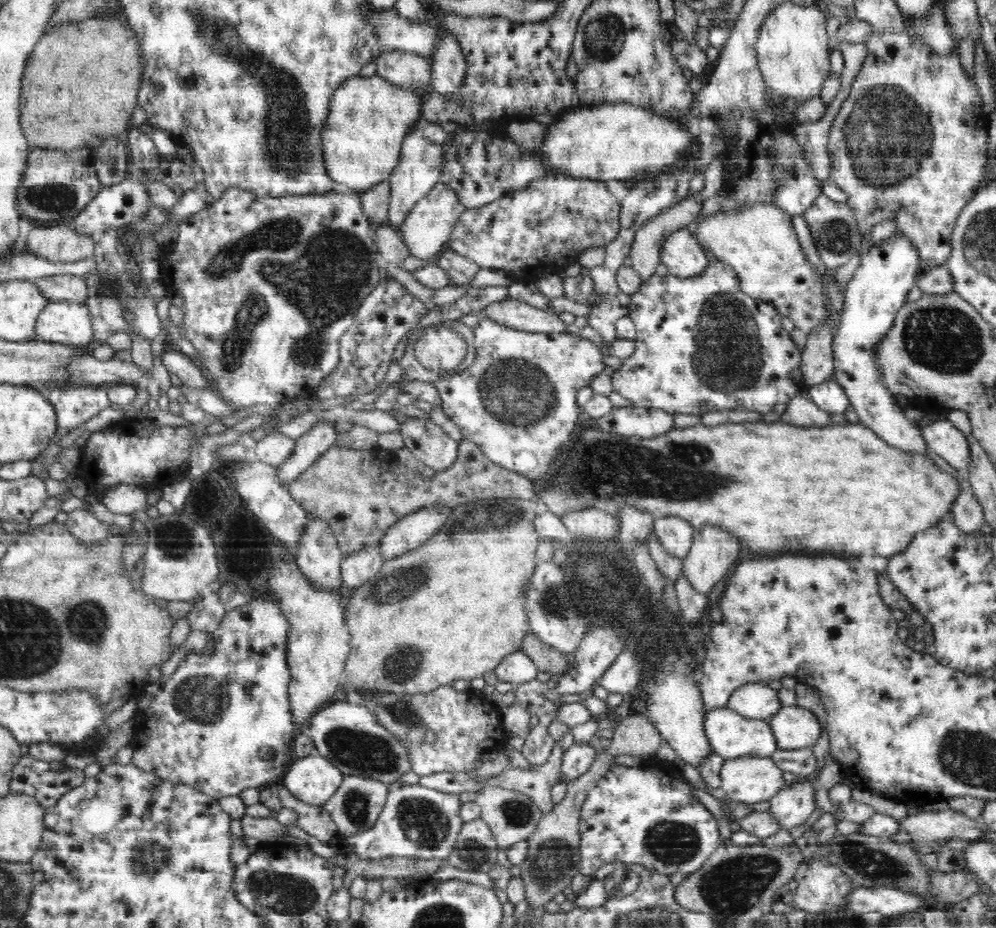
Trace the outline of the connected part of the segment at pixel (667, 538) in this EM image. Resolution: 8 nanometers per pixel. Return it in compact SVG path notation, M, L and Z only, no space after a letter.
M666 516L653 520L653 535L666 552L683 559L694 542L697 530L683 518Z

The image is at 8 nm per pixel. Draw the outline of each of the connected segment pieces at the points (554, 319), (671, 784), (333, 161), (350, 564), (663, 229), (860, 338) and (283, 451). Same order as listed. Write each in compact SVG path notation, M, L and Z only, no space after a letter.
M512 298L488 304L484 318L531 333L563 333L567 328L556 313Z
M613 764L610 766L606 774L590 790L579 812L581 842L578 872L590 878L590 884L580 894L571 897L576 908L602 906L602 903L609 898L604 889L604 882L592 877L602 865L613 864L613 862L620 862L624 866L627 864L642 865L645 869L654 870L664 876L671 876L677 872L683 875L694 874L702 868L720 844L718 821L700 801L690 796L689 786L684 783L684 780L684 777L667 779L662 770L643 765L628 767Z
M378 75L350 77L350 82L334 94L334 106L329 106L330 118L326 118L326 134L322 134L322 146L326 148L326 170L330 179L343 189L347 188L352 193L365 193L388 180L394 172L394 167L400 162L400 150L404 137L412 132L416 120L423 117L424 95L396 87L388 79Z
M377 545L345 555L341 560L341 579L344 588L348 592L356 590L380 573L383 563Z
M688 195L653 216L646 225L636 231L629 256L632 267L642 277L642 282L654 275L656 266L661 264L664 240L676 230L685 228L696 218L699 219L702 204L702 201L696 201Z
M893 234L886 241L862 254L862 262L847 283L840 330L833 338L833 359L836 370L833 380L840 380L861 423L873 430L882 440L914 454L926 454L927 444L919 425L904 417L904 405L896 403L896 396L886 390L884 374L877 363L877 346L892 329L897 310L908 302L908 294L924 270L920 268L918 250L906 237Z
M267 433L264 438L254 442L257 460L275 467L290 458L294 446L296 441L293 438L278 433Z

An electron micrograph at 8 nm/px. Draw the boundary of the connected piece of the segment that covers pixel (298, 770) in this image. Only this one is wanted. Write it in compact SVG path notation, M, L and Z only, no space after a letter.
M315 753L294 759L280 785L302 802L324 806L337 792L342 779L340 769Z

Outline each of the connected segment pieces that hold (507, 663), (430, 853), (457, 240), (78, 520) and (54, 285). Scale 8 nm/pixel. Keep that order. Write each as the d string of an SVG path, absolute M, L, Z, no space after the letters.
M522 651L512 652L494 668L499 681L510 682L513 686L530 682L537 677L538 666Z
M401 780L391 782L388 797L381 816L372 829L342 837L336 832L332 838L346 842L350 853L366 860L380 858L410 857L424 861L446 860L462 826L460 807L462 802L457 794L443 793L417 784L406 784Z
M561 174L558 178L542 178L529 189L506 194L500 201L492 201L477 209L466 209L449 236L450 250L476 262L482 268L506 270L507 276L516 276L516 282L524 283L534 278L552 274L558 268L565 269L592 246L603 246L617 237L620 230L621 203L601 181L576 179Z
M75 509L69 512L65 525L68 531L86 546L100 545L106 537L113 537L108 534L106 526L98 518L92 518L92 514L86 510Z
M64 274L42 276L36 278L34 284L48 300L72 300L85 304L87 299L85 280L78 276Z

